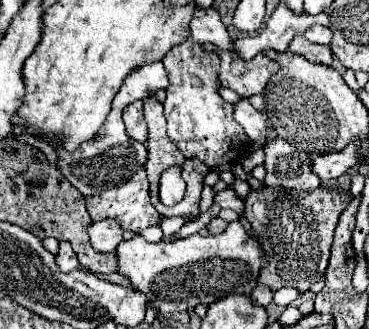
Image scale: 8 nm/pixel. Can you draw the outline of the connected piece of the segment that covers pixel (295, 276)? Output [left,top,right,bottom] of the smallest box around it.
[244,184,352,292]

